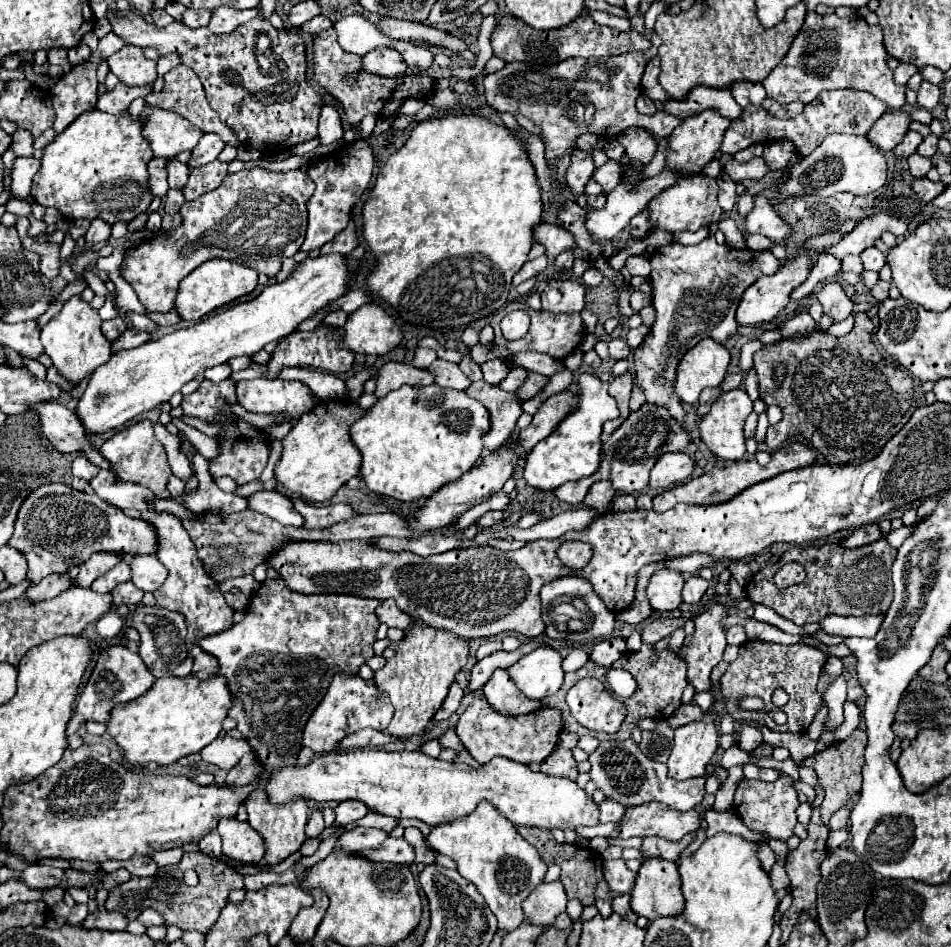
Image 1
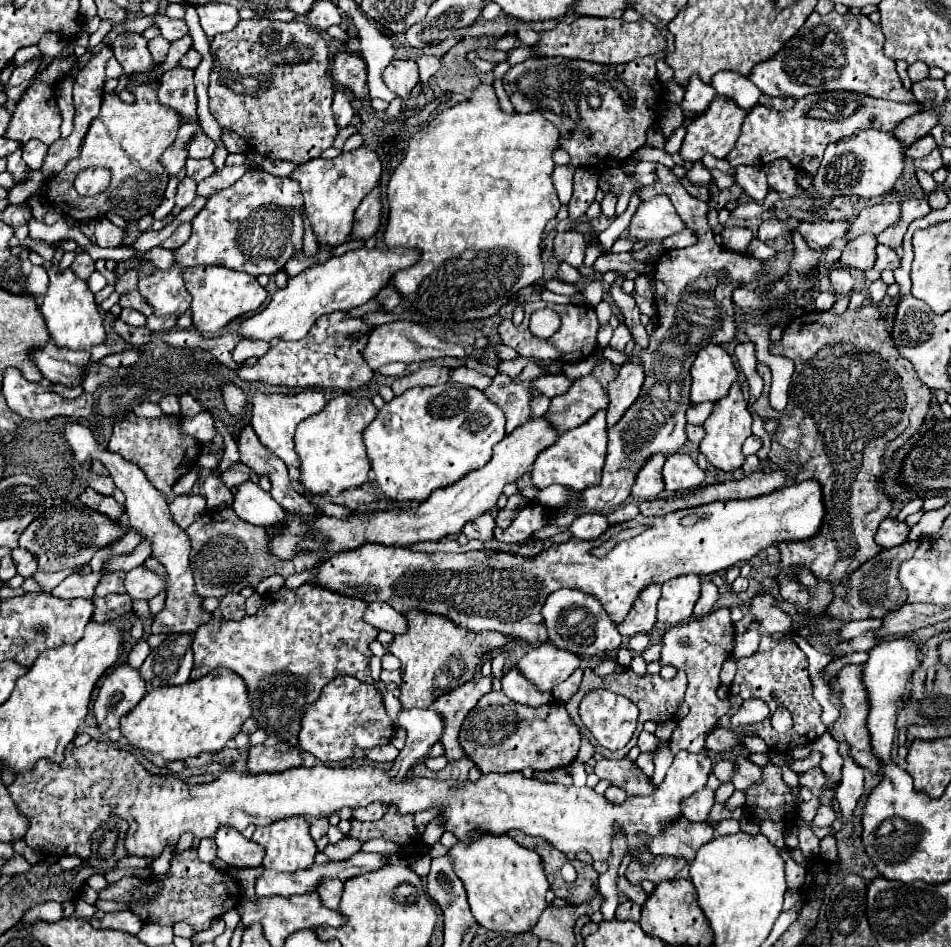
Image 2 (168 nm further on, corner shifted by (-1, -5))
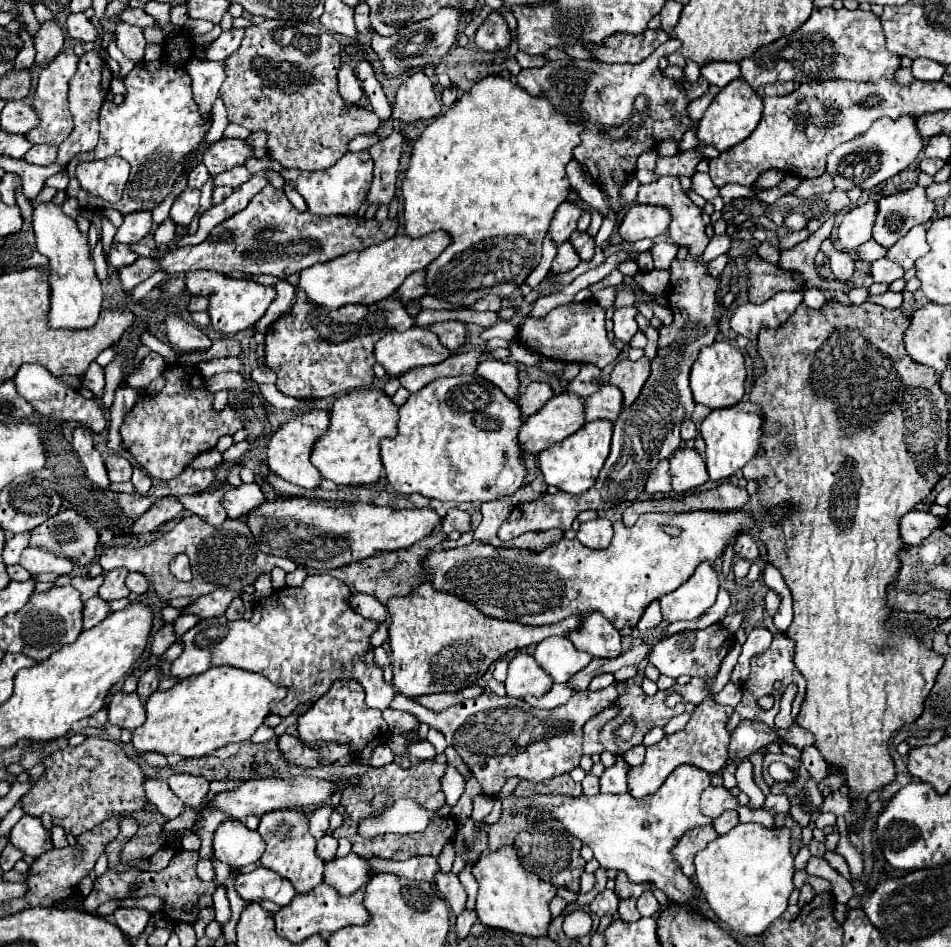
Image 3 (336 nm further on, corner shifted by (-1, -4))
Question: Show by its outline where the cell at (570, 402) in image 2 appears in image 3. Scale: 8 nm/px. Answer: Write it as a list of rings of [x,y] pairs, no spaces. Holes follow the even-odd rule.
[[[604,384],[598,392],[584,398],[584,416],[586,422],[606,418],[610,422],[616,420],[622,406],[622,392],[616,386]]]

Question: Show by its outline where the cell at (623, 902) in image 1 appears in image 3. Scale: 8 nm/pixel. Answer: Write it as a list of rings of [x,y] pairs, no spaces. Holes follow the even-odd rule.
[[[630,898],[630,900],[620,900],[618,914],[620,914],[620,918],[626,920],[626,922],[636,922],[636,920],[642,918],[640,912],[636,910],[636,900],[634,900],[634,898]]]

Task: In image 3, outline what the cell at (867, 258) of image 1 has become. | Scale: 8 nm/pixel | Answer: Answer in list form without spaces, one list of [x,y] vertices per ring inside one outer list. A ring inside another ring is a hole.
[[[918,224],[916,228],[912,228],[904,238],[898,240],[898,244],[894,244],[892,248],[888,248],[886,258],[890,262],[896,262],[898,266],[902,266],[904,270],[910,270],[914,266],[914,262],[924,256],[928,252],[928,242],[926,242],[926,228],[922,224]]]

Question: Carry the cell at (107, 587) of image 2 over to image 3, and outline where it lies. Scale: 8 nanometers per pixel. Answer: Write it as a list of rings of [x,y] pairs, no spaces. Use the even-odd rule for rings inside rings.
[[[116,568],[106,572],[106,580],[98,590],[98,596],[104,600],[118,600],[118,598],[126,598],[130,594],[130,590],[124,584],[128,570],[126,568]]]

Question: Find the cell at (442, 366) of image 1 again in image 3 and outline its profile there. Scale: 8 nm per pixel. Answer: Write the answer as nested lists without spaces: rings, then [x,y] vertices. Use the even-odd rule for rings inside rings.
[[[484,360],[478,364],[474,374],[500,388],[508,398],[514,398],[518,392],[518,368],[510,362]]]

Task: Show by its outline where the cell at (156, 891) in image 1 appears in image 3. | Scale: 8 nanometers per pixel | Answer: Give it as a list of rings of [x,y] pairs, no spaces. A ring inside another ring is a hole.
[[[178,850],[176,856],[170,860],[168,868],[160,872],[140,872],[140,870],[126,870],[126,872],[114,872],[106,870],[100,878],[94,882],[94,890],[84,898],[84,908],[86,912],[94,912],[100,904],[114,900],[114,898],[144,898],[144,896],[158,896],[162,898],[162,914],[172,922],[172,924],[196,924],[198,914],[204,908],[212,908],[212,894],[216,890],[214,882],[202,882],[194,868],[196,868],[198,852],[190,850]]]

